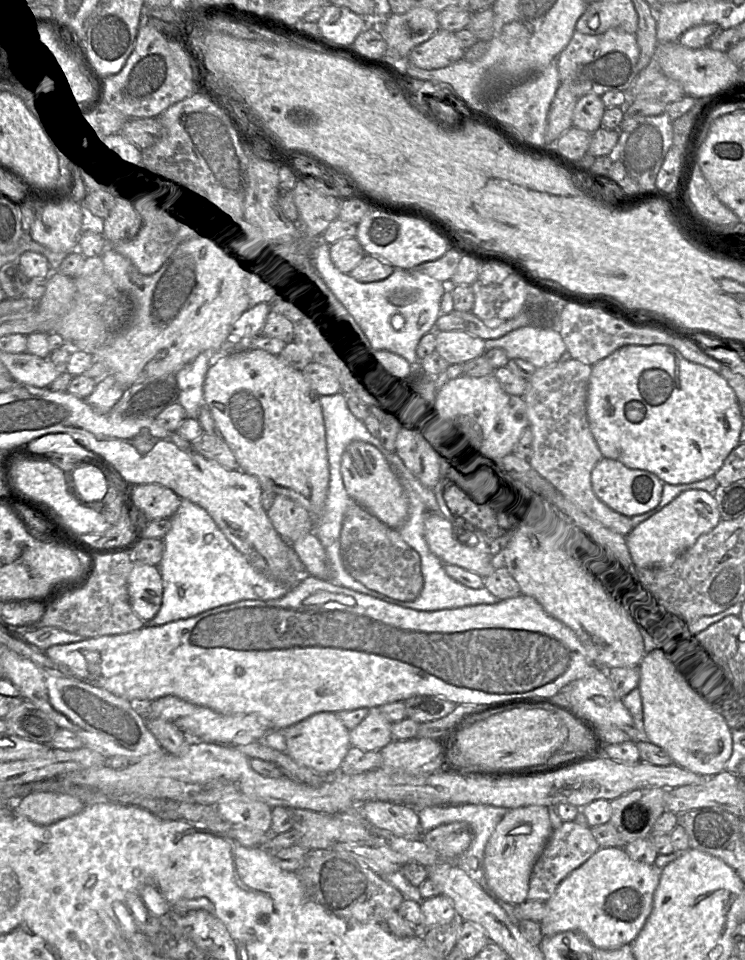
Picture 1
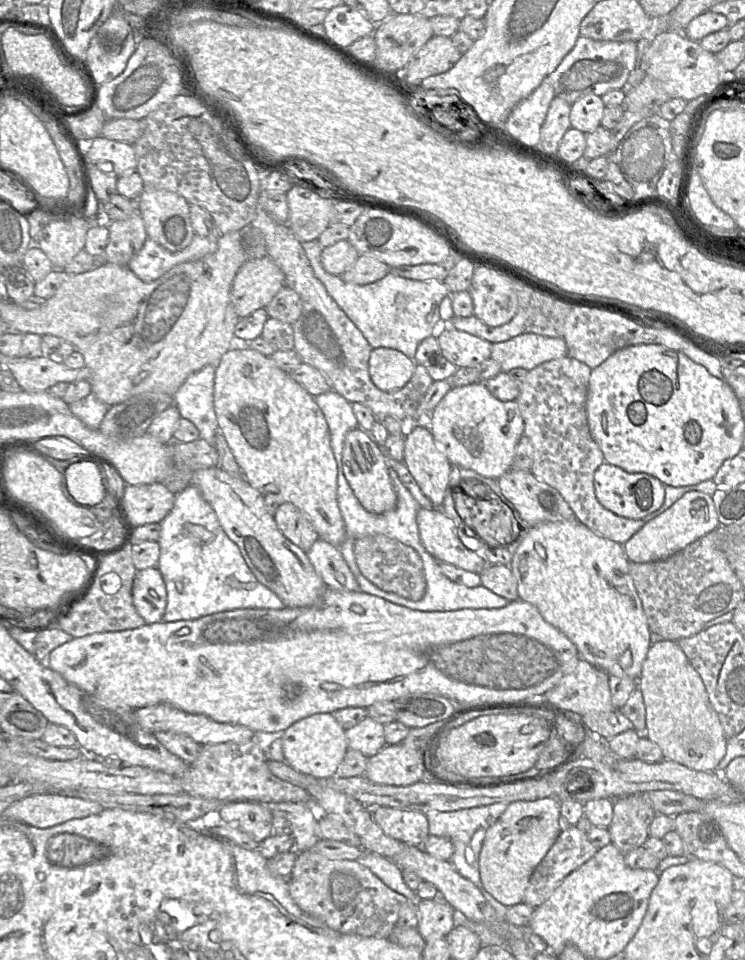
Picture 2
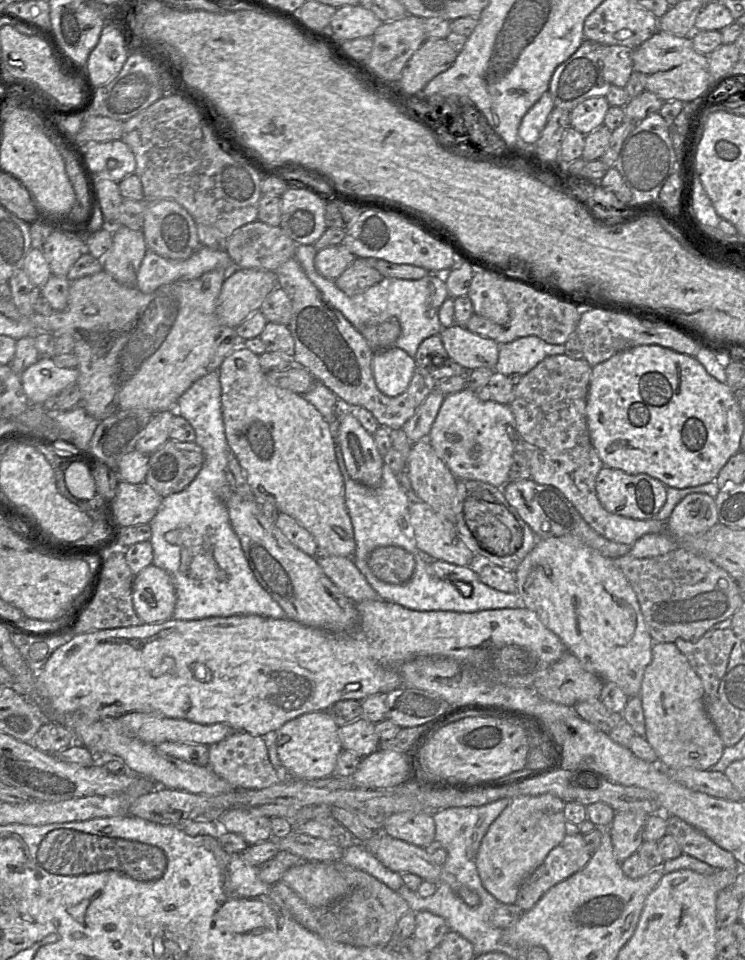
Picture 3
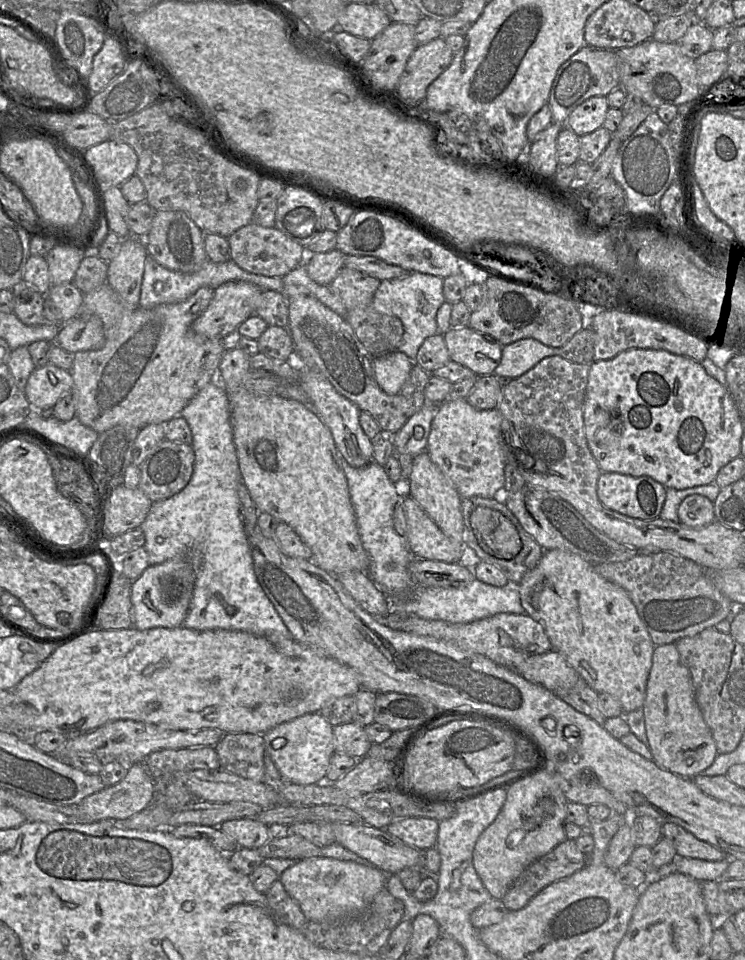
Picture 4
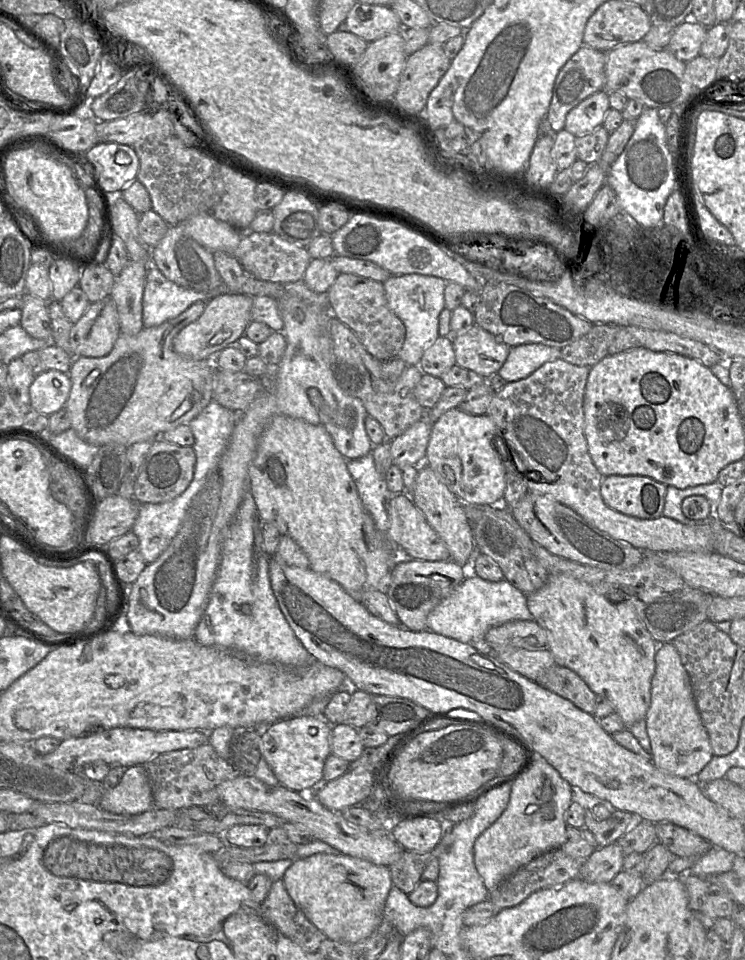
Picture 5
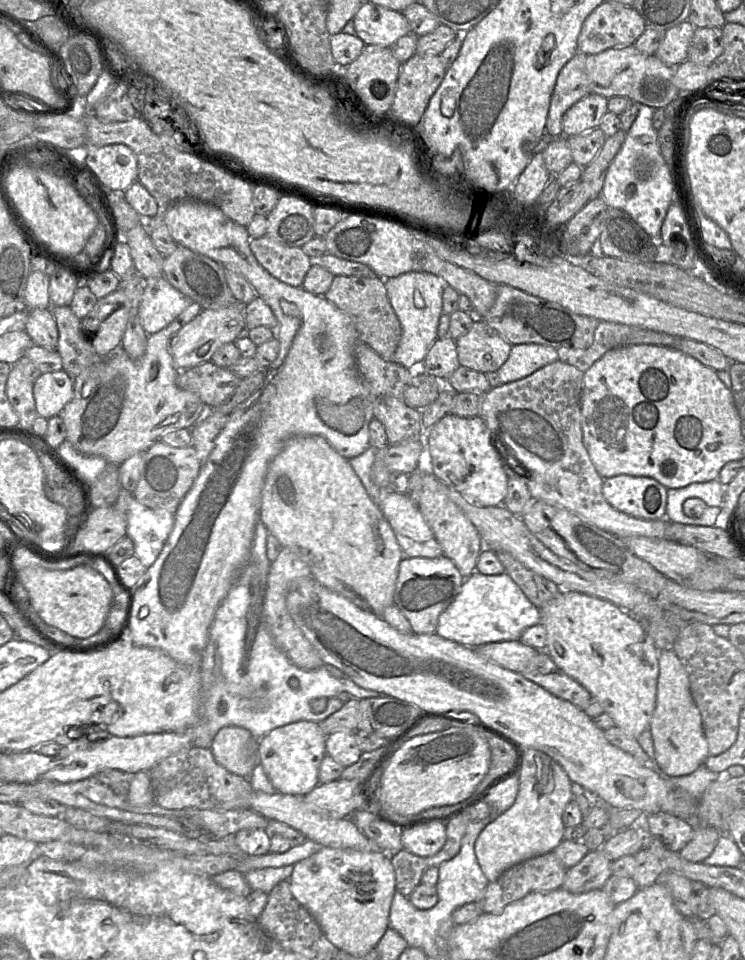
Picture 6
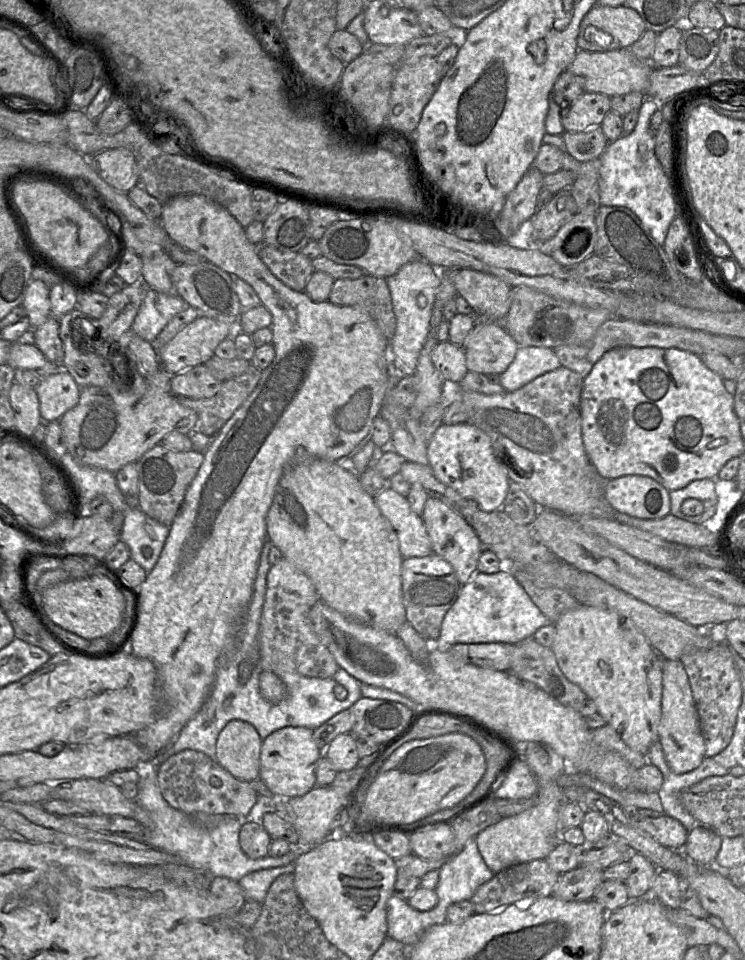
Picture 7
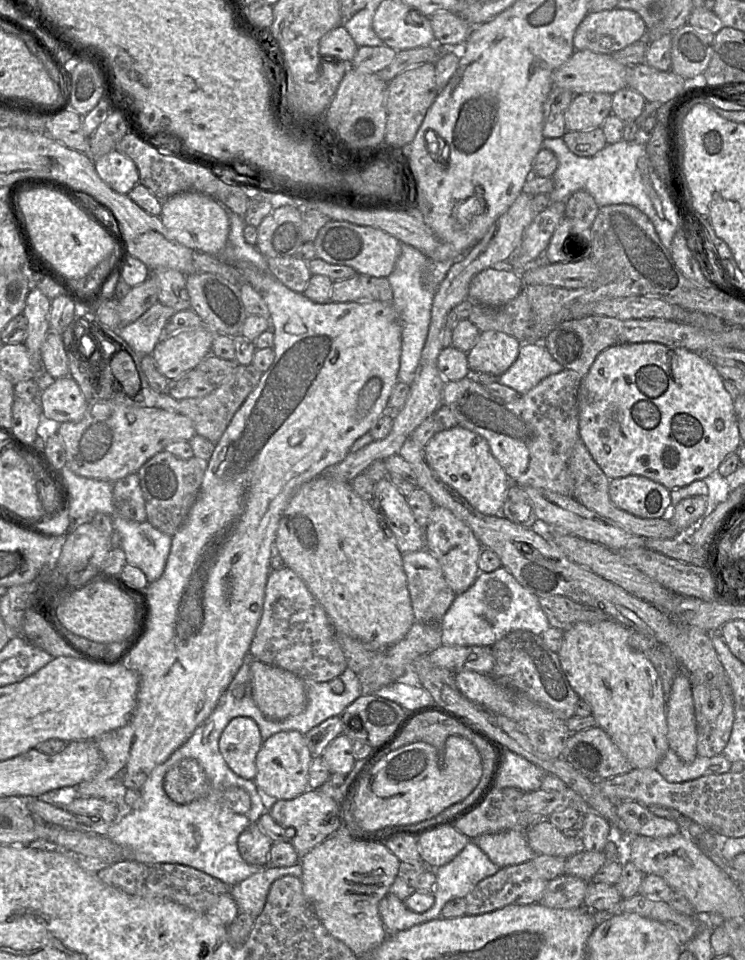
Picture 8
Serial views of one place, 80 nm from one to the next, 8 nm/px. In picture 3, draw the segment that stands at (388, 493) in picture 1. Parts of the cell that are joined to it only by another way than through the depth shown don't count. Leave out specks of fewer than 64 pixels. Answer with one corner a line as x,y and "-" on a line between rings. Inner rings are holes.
339,398
336,402
336,414
338,422
336,425
335,439
341,448
349,475
355,481
368,487
378,487
382,479
384,459
378,451
374,436
361,425
354,414
354,409

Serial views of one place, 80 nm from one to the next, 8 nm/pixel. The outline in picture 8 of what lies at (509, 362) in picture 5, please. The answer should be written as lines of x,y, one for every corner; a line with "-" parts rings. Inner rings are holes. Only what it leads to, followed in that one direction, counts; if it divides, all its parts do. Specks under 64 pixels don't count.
522,343
516,361
497,377
497,383
524,395
544,378
563,369
543,343

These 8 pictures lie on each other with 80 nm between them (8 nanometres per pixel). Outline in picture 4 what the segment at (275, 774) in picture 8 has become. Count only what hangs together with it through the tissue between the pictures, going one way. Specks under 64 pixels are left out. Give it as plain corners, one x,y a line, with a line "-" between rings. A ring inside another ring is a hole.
309,713
297,717
293,720
283,722
270,729
264,735
265,748
279,770
284,781
299,785
309,785
317,783
331,783
326,781
326,774
330,765
332,755
336,752
333,726
320,714

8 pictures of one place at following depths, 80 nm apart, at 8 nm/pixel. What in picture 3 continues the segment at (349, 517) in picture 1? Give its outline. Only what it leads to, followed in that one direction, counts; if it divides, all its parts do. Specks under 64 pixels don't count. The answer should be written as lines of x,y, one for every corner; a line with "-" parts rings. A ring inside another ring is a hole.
381,546
367,556
369,567
380,580
402,584
411,578
415,569
415,556
396,546

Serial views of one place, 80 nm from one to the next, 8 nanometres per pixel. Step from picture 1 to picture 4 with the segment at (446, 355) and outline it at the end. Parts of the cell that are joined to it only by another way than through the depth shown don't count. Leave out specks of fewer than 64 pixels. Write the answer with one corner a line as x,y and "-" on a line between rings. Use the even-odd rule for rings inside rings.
469,327
450,328
443,337
451,361
470,369
476,376
494,374
503,349
494,339

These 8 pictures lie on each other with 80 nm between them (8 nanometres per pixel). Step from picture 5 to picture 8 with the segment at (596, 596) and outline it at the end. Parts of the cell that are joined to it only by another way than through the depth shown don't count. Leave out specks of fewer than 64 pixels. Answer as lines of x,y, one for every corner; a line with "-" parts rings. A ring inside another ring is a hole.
611,618
597,623
578,623
564,631
557,655
572,689
591,706
596,726
608,734
633,769
656,768
670,749
665,695
654,666
642,653
630,648
628,637
628,628

